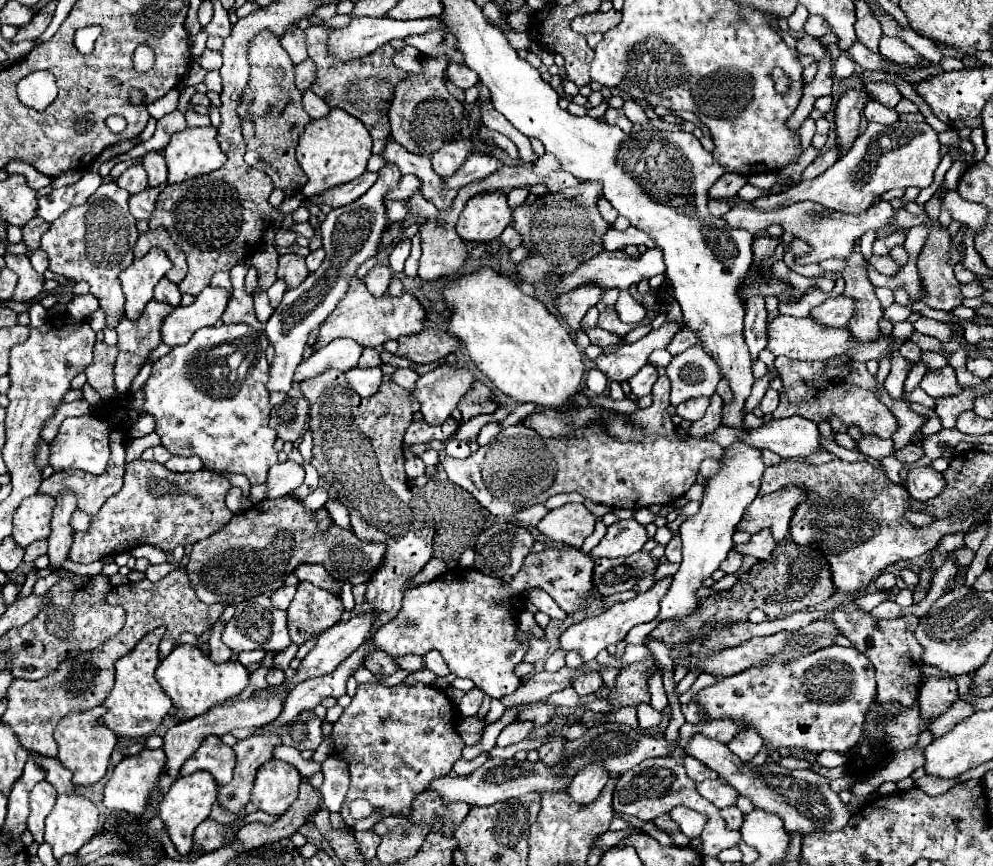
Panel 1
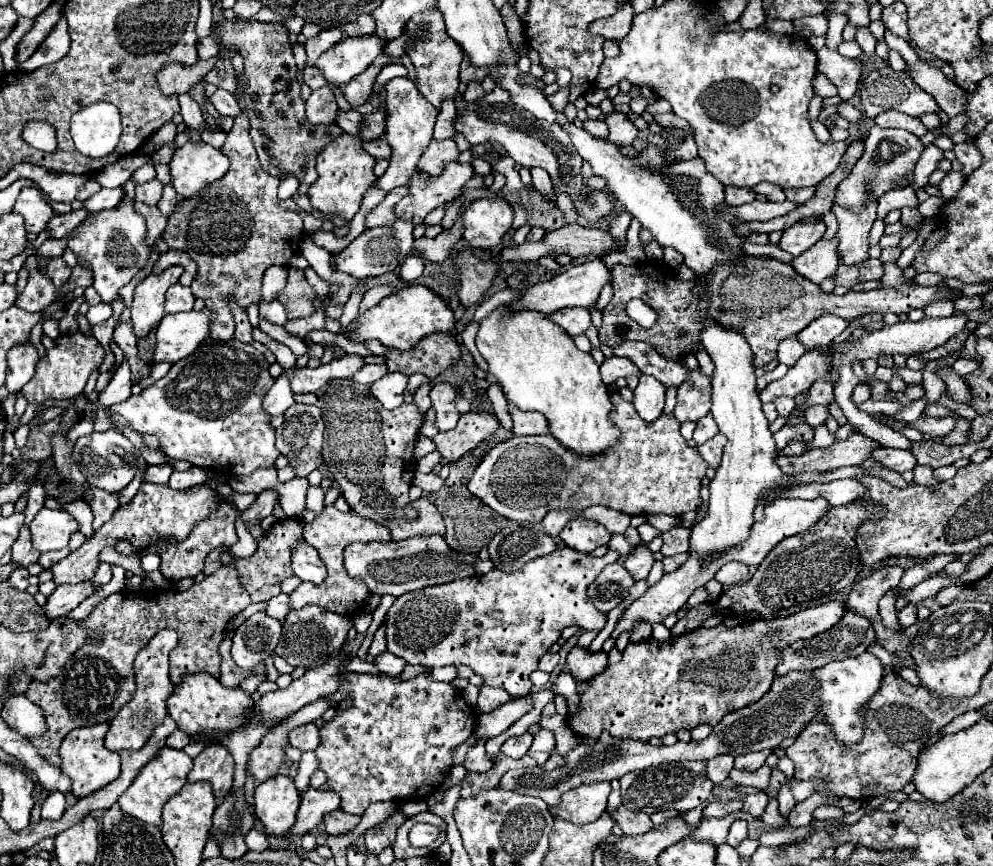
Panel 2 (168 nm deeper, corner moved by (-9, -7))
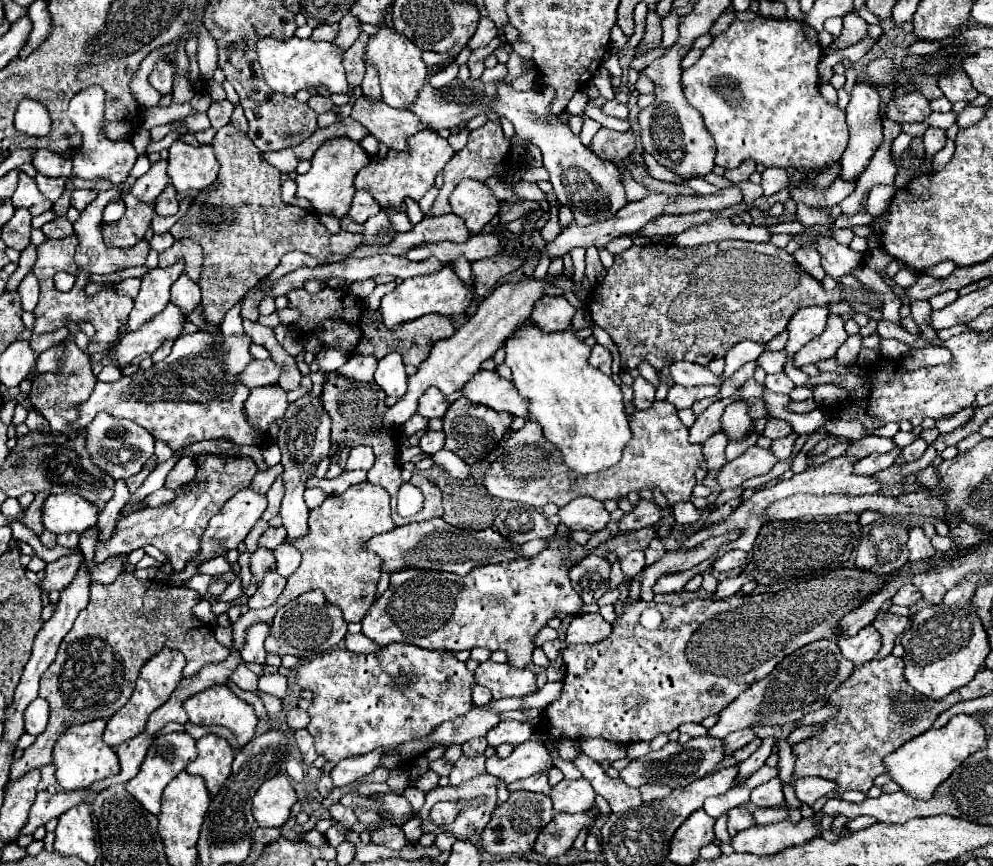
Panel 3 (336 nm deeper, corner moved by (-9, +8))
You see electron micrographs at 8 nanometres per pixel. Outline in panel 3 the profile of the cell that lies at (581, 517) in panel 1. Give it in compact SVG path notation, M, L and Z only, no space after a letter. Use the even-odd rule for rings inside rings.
M590 497L574 499L566 507L562 507L558 515L570 531L596 533L604 529L606 523L610 521L610 513L604 509L604 503Z

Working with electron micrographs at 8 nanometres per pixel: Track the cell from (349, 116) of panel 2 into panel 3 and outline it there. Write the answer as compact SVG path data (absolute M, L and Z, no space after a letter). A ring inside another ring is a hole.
M366 97L356 99L350 117L364 125L388 149L404 149L408 135L426 129L408 109L392 109L382 101L368 101Z

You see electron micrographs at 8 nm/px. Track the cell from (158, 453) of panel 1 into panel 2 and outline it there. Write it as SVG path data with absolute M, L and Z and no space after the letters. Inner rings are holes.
M158 464L158 466L148 466L148 472L144 474L144 482L160 482L160 484L168 484L168 478L172 474L172 466L170 464Z

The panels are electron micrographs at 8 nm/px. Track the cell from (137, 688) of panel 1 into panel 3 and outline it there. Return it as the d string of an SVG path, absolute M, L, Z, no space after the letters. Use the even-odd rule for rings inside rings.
M162 649L158 655L154 655L150 661L144 663L144 667L140 669L140 677L136 681L134 693L128 699L128 703L114 713L108 719L106 731L104 731L104 743L110 747L118 747L124 741L140 735L146 729L146 721L150 717L150 713L154 713L160 705L164 705L168 701L168 697L174 693L174 689L178 687L178 683L182 681L182 669L186 665L186 659L182 653L176 653L172 649Z

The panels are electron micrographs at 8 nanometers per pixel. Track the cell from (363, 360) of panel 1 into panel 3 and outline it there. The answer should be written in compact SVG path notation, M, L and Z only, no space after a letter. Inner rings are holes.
M350 357L338 371L336 375L342 375L346 379L352 381L360 381L360 383L370 383L374 381L374 371L376 371L378 359L376 357Z

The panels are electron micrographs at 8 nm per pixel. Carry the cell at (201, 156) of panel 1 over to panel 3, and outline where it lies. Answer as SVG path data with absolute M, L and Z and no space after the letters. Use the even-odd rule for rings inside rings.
M174 141L168 149L168 177L178 195L190 189L204 189L212 185L218 177L218 161L214 157L212 145L192 147L182 141Z

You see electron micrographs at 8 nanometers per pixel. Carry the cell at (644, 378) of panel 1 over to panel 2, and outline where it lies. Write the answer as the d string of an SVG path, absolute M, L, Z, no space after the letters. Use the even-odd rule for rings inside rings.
M648 374L640 376L640 384L634 390L634 408L646 422L652 422L662 414L664 392L666 386L660 384L660 380L656 380L654 376Z

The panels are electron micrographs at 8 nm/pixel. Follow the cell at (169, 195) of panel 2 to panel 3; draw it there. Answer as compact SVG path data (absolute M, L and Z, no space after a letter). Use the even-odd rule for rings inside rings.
M168 185L160 193L160 197L156 199L154 209L162 217L168 217L168 215L176 215L178 213L178 195L176 195L176 189L172 189L172 185Z

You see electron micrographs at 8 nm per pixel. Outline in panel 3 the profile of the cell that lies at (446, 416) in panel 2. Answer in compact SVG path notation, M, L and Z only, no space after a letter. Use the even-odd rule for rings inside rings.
M428 389L420 399L418 399L418 409L416 413L426 417L426 419L432 419L432 417L444 417L448 409L448 403L444 401L444 395L438 391L438 389Z

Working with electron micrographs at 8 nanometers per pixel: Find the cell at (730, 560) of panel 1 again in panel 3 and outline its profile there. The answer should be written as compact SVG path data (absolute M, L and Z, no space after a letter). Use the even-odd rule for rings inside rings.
M732 549L732 551L726 551L722 557L714 559L714 565L712 569L722 573L722 571L730 571L730 569L736 569L740 565L746 563L746 553L744 551L738 551L738 549Z

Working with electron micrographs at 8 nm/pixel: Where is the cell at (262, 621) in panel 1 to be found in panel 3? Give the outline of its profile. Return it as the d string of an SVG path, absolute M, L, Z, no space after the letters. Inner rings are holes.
M256 623L252 625L252 629L248 629L248 641L242 649L242 659L246 663L260 663L264 665L266 659L266 651L264 651L264 639L268 637L270 625L268 623Z

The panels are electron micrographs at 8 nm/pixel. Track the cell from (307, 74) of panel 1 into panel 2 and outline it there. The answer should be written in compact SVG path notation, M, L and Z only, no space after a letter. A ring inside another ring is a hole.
M326 84L318 90L312 90L306 100L306 116L312 124L332 124L338 112L338 104L334 98L334 84Z

